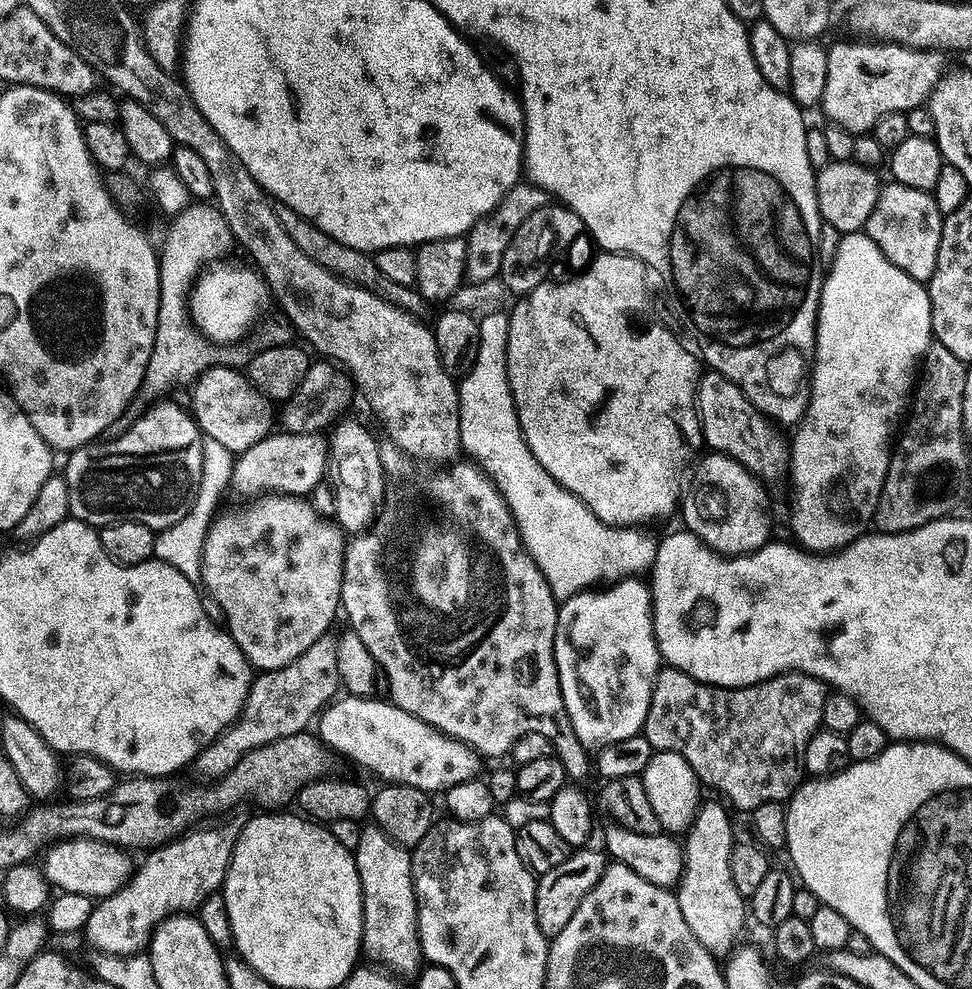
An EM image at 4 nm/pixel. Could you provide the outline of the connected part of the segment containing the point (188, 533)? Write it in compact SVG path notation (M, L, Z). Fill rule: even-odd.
M210 439L204 441L204 465L202 466L202 478L200 489L196 495L196 503L190 506L186 518L174 522L174 526L161 528L156 532L156 541L152 555L163 564L168 564L177 571L182 578L192 585L199 585L202 581L202 558L204 557L204 543L206 534L211 526L214 515L217 513L216 503L220 500L220 494L229 489L229 480L232 476L234 453L226 450L226 446L219 445Z

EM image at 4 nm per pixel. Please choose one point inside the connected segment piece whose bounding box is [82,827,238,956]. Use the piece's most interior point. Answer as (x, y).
(175, 877)

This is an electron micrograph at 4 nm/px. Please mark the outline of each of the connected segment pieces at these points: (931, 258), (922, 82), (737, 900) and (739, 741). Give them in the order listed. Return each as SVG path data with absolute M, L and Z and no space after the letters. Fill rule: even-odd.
M888 182L881 187L878 202L874 202L874 210L870 210L870 218L863 231L893 266L910 278L926 282L934 274L934 266L938 262L938 242L943 225L942 213L931 192Z
M840 40L833 48L827 49L828 73L824 79L824 99L822 109L831 123L853 134L867 133L873 125L891 112L906 113L911 108L919 108L932 95L934 86L946 71L945 53L926 48L908 48L905 44L887 42L864 42Z
M705 799L697 807L692 825L682 840L684 873L674 888L682 918L686 918L686 926L690 926L690 934L713 954L727 953L733 947L732 938L743 930L744 916L746 920L745 897L734 886L734 878L730 878L730 854L734 843L732 820L724 810L725 805L716 800Z
M664 666L656 673L642 734L652 743L653 749L682 754L701 785L708 787L709 784L714 791L721 792L716 794L729 805L732 803L748 814L763 804L787 801L797 787L796 775L802 772L802 749L821 727L825 695L824 681L804 672L781 672L769 680L747 684L744 688L720 688L717 684L703 684L677 668Z

